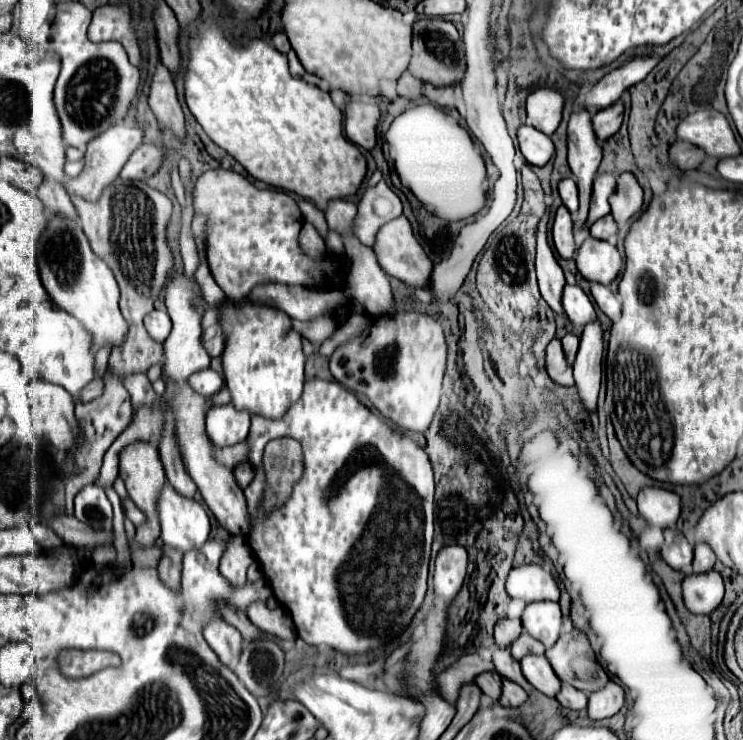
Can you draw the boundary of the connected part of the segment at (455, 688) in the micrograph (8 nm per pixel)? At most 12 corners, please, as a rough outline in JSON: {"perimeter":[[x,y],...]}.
{"perimeter":[[466,654],[436,676],[436,690],[456,704],[464,682],[494,664]]}

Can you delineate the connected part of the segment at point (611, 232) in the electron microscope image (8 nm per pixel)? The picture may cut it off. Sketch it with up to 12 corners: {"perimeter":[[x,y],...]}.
{"perimeter":[[610,214],[590,228],[590,236],[610,240],[618,226]]}

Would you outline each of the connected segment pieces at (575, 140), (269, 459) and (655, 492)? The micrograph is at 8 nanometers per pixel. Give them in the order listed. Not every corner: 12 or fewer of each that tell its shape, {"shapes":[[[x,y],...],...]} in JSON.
{"shapes":[[[588,110],[568,122],[568,164],[580,190],[574,232],[588,218],[602,146]],[[292,438],[264,450],[268,478],[262,508],[290,496],[302,474],[302,448]],[[646,486],[638,492],[640,516],[660,528],[674,528],[680,496]]]}

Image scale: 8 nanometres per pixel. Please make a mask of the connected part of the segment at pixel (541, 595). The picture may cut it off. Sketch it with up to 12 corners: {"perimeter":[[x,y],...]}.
{"perimeter":[[538,564],[512,568],[506,592],[526,604],[558,600],[554,576]]}

